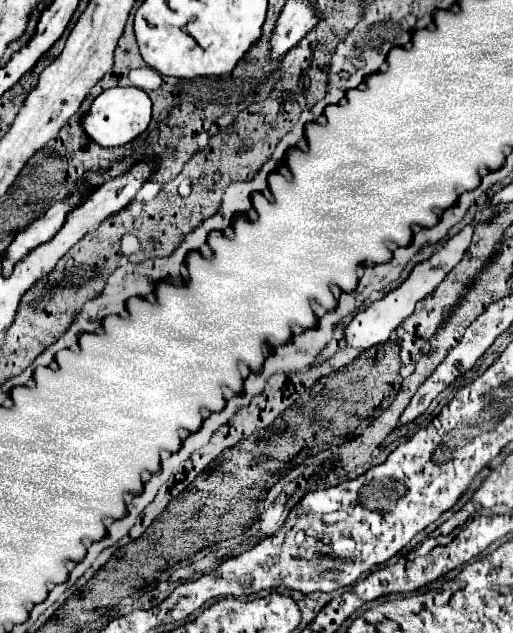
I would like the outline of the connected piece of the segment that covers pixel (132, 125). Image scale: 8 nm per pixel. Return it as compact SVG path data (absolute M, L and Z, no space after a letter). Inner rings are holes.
M115 87L101 93L93 105L91 111L81 119L85 133L95 139L101 147L121 147L131 141L135 141L151 121L151 99L145 91L137 87Z

